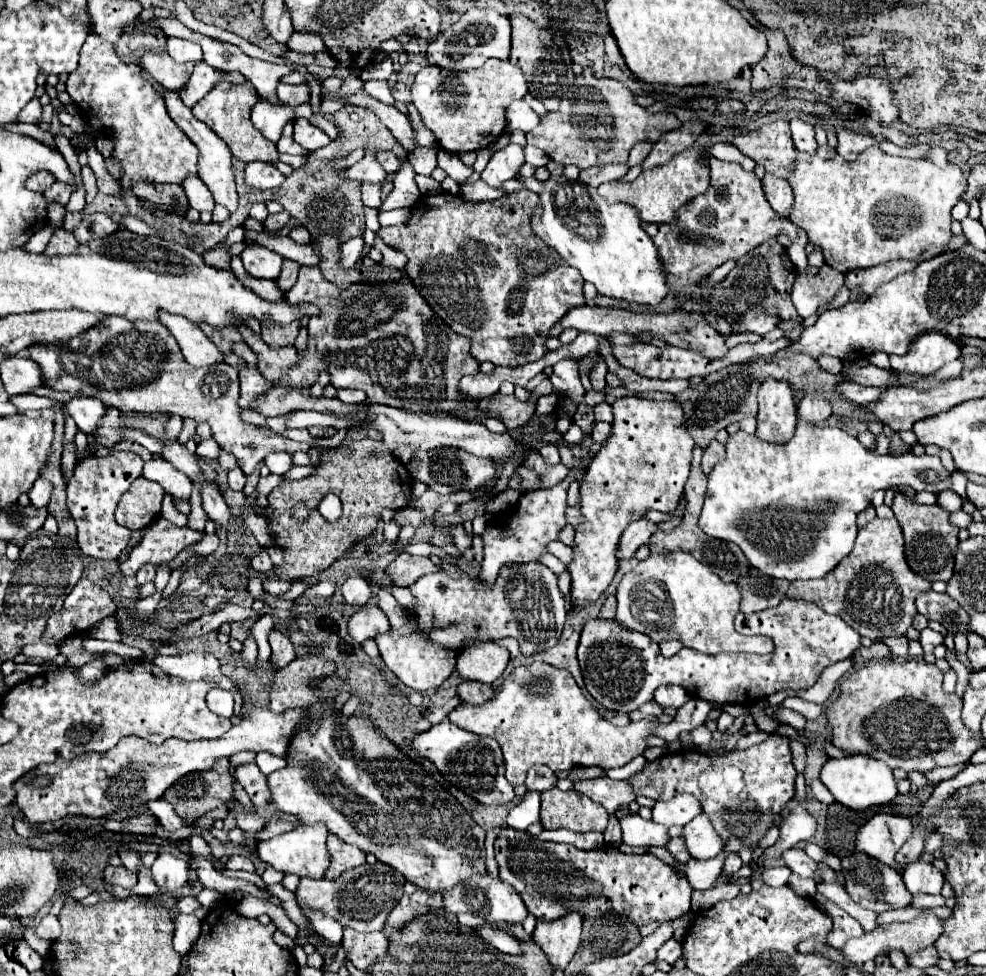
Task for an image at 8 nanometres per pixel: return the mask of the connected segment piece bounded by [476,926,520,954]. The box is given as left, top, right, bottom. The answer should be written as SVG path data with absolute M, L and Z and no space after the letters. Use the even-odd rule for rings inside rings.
M476 928L480 936L486 938L488 944L494 944L500 952L506 954L518 954L520 952L520 940L516 940L514 936L510 936L506 930L494 930L494 928Z

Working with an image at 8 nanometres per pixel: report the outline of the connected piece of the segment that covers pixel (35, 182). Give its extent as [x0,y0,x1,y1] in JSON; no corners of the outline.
[26,172,54,192]

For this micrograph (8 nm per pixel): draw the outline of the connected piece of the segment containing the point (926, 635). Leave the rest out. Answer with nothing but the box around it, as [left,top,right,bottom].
[920,628,944,652]

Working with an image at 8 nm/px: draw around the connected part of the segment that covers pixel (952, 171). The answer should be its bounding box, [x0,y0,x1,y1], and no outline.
[790,146,966,270]

